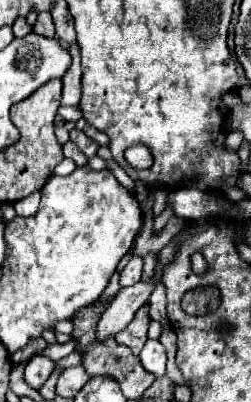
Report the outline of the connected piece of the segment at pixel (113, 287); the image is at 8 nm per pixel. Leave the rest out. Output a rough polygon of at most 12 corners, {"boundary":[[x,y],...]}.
{"boundary":[[119,273],[112,275],[100,297],[104,303],[108,297],[117,294],[121,287]]}

